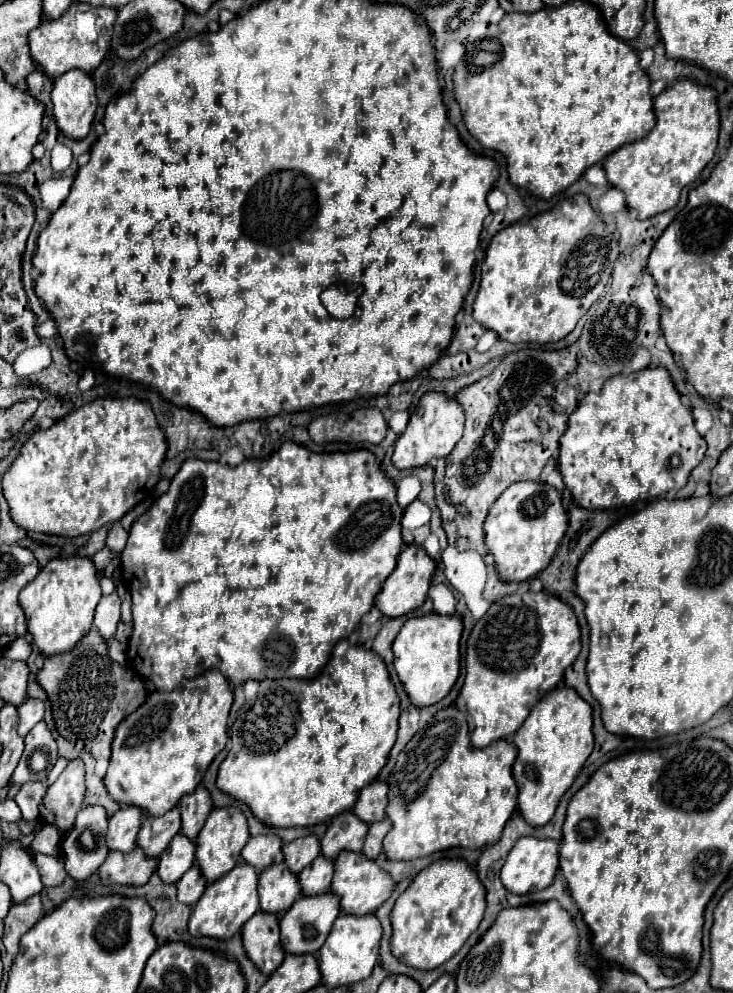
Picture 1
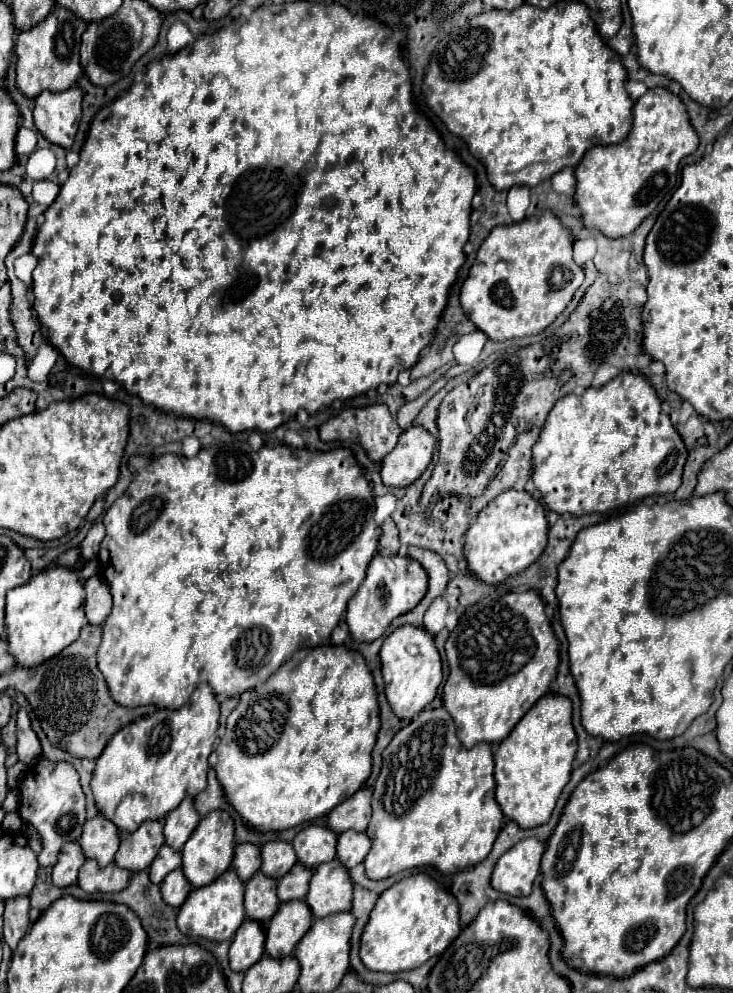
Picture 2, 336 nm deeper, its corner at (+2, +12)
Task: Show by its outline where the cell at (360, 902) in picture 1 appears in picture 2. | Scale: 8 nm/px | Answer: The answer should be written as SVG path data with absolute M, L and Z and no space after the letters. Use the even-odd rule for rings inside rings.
M337 859L319 865L313 871L313 877L309 881L309 891L305 897L305 903L309 905L313 917L321 919L329 913L349 911L353 899L353 883L347 869L341 869L341 863Z

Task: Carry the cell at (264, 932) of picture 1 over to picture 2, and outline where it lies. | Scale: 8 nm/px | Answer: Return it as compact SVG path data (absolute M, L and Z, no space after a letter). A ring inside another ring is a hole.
M245 919L237 929L231 949L229 963L233 971L247 971L255 961L259 961L265 953L265 929L257 921Z

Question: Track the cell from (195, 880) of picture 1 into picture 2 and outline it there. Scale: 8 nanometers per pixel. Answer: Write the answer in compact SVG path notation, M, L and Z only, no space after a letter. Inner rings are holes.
M175 869L173 873L169 873L165 877L165 881L161 883L161 895L163 895L163 901L169 905L169 907L181 907L185 897L189 895L191 891L191 885L189 881L185 879L183 871L181 869Z

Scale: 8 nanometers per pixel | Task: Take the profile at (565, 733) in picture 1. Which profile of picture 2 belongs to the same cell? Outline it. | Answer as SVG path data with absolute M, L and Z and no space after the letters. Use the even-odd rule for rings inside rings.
M553 693L541 697L495 751L495 801L505 817L521 829L549 821L553 805L569 781L575 753L577 735L571 725L571 701Z

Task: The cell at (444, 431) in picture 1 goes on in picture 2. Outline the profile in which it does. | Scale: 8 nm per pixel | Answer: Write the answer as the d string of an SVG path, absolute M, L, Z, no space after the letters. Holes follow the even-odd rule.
M423 427L401 433L397 447L381 465L381 479L387 487L409 487L429 465L435 439Z

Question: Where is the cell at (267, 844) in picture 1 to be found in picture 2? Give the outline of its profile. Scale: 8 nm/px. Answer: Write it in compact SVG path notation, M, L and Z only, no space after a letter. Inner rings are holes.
M241 843L235 847L235 857L231 867L239 875L241 881L249 881L261 867L261 853L257 845L251 843Z

